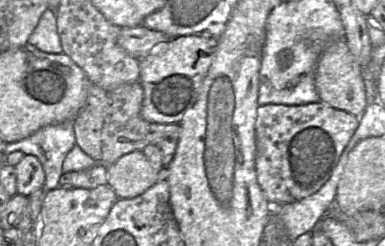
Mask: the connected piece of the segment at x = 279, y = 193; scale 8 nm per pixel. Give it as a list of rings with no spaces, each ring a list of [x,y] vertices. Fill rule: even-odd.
[[[323,102],[305,105],[259,105],[255,122],[257,182],[272,207],[316,193],[330,178],[358,128],[360,117]]]

